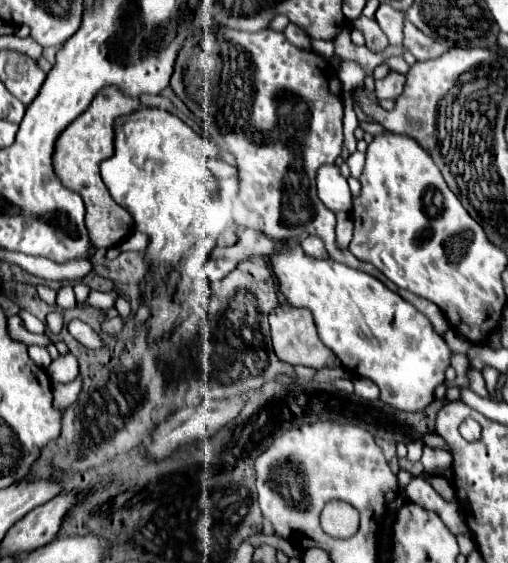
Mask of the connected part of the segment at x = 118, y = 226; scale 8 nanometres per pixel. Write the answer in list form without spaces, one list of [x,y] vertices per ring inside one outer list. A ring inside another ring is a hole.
[[[116,86],[102,88],[96,94],[96,98],[92,100],[92,104],[88,106],[88,110],[82,116],[78,116],[60,134],[60,138],[56,142],[54,170],[68,190],[82,196],[82,200],[86,204],[86,228],[88,228],[94,248],[98,248],[98,250],[108,250],[112,246],[118,246],[132,232],[132,216],[110,198],[110,194],[100,178],[100,162],[114,154],[116,120],[126,114],[136,112],[138,106],[140,106],[138,98],[126,96]]]

